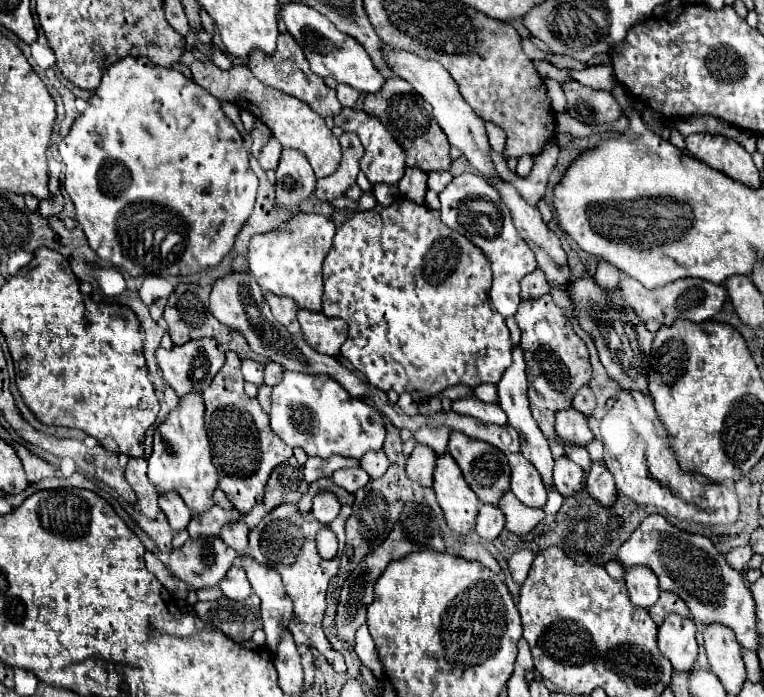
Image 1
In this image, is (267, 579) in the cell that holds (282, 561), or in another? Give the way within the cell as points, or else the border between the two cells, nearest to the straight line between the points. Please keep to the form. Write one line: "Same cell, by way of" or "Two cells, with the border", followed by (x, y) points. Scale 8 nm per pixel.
Two cells, with the border (250, 557), (254, 558), (259, 565), (269, 566), (280, 573), (286, 594), (293, 602), (293, 618), (288, 629)

